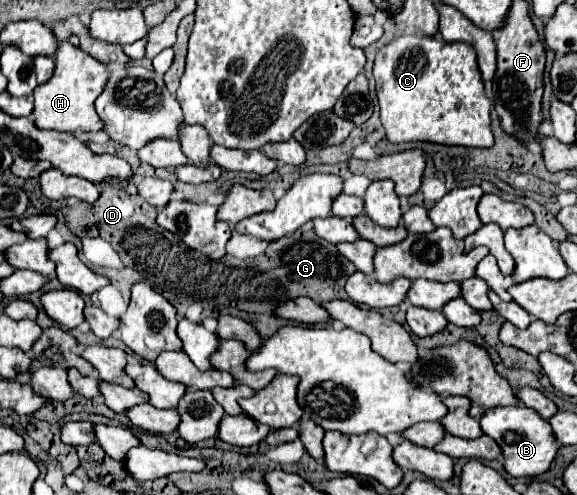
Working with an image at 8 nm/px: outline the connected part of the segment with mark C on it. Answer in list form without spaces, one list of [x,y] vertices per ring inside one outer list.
[[[408,32],[378,50],[374,60],[374,78],[380,102],[380,120],[390,142],[436,142],[476,148],[490,148],[494,144],[490,130],[492,102],[486,98],[476,52],[472,46],[464,42],[448,44],[444,40]]]

